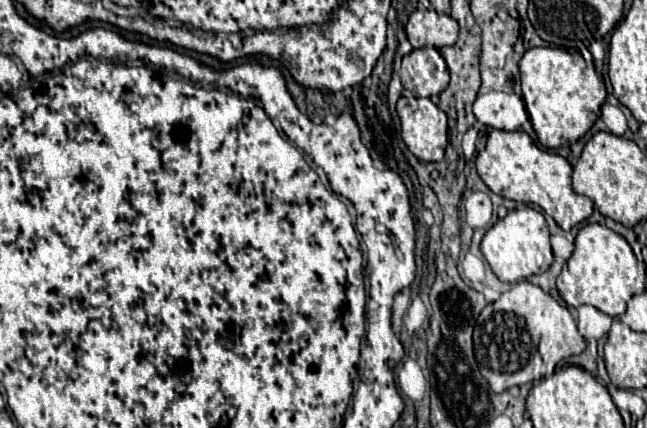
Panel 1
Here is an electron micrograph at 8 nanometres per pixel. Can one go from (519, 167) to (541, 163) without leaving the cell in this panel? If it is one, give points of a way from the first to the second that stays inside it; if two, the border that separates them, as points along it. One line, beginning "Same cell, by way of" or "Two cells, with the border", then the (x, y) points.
Same cell, by way of (521, 174), (529, 168), (538, 170)

